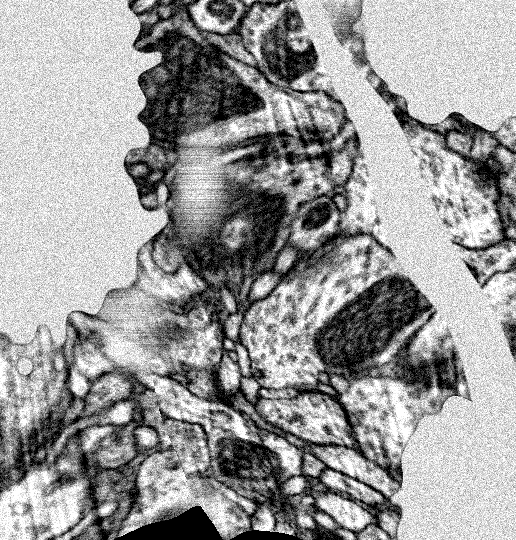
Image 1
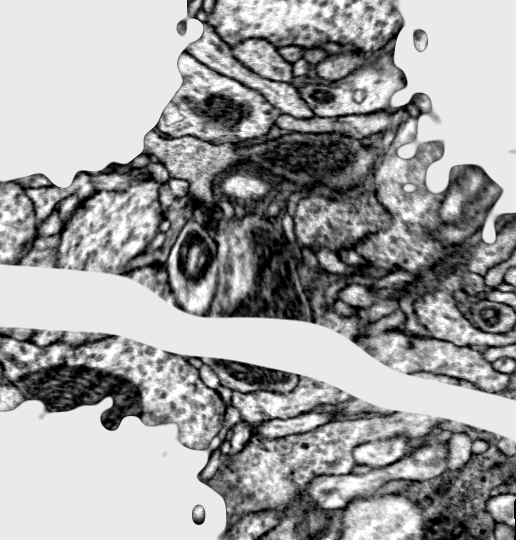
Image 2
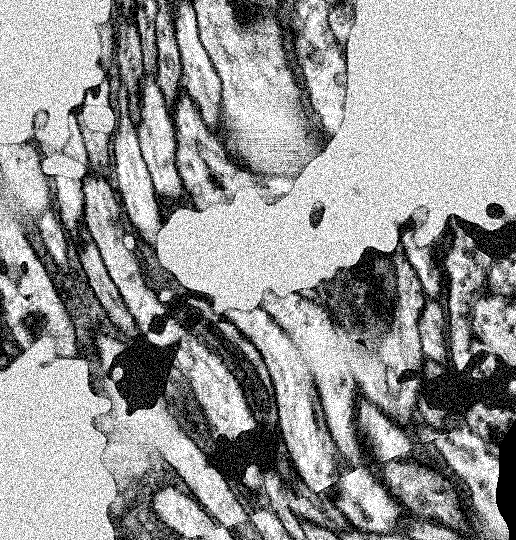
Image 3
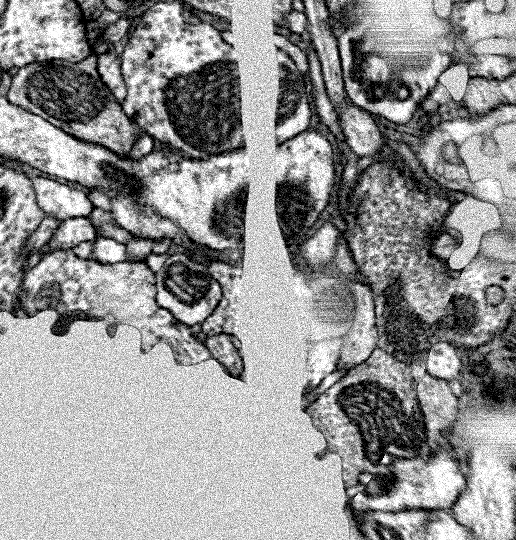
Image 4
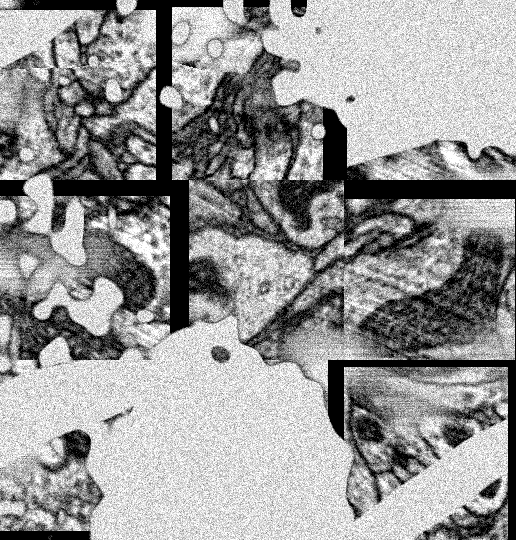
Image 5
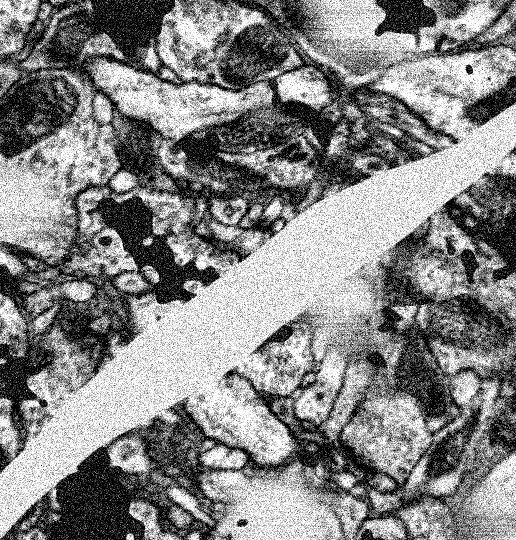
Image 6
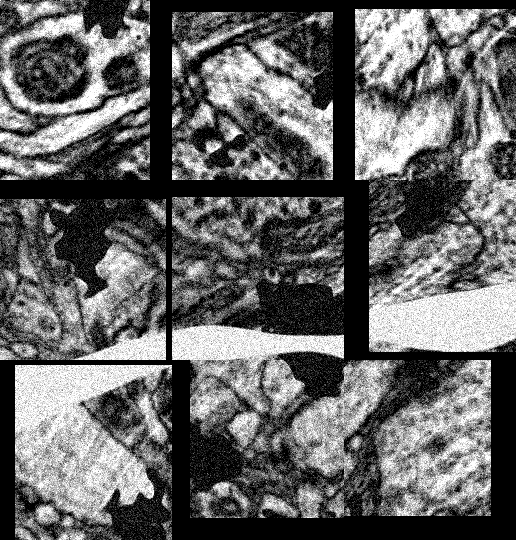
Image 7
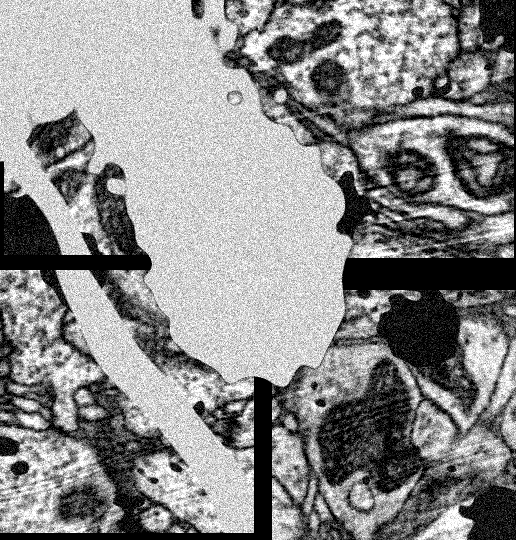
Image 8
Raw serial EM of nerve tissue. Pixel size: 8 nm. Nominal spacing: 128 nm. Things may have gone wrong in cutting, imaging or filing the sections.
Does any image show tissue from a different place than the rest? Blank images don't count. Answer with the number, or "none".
3

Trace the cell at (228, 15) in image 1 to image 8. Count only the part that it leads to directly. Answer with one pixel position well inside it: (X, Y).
(471, 74)

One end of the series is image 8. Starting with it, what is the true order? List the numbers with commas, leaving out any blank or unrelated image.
8, 7, 6, 5, 4, 2, 1

